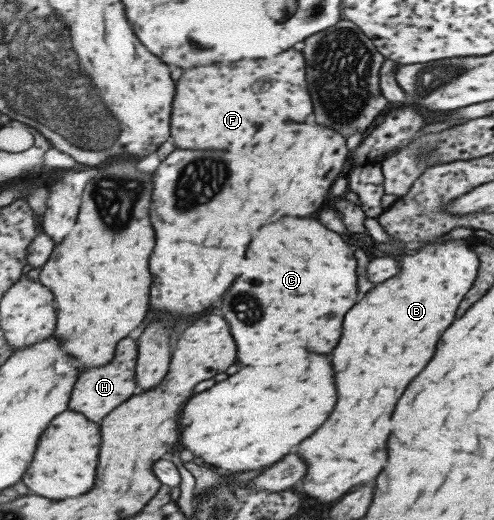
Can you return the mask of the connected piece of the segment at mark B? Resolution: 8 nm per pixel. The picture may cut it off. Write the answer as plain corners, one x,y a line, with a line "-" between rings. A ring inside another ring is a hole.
447,239
441,243
428,241
413,255
403,255
399,259
399,265
401,269
397,275
393,275
381,285
375,285
365,295
365,299
355,303
345,313
341,339
331,351
331,363
333,363
335,381
337,381
335,385
337,403
329,419
325,419
325,423
313,435
309,435
309,439
303,439
297,445
297,455
307,465
307,473
301,481
301,493
307,497
313,497
319,503
337,501
341,495
345,495
353,487
375,479
375,475
381,471
387,459
385,441
389,435
387,431
379,431
379,429
389,421
389,413
393,411
397,397
409,385
407,381
411,381
423,369
423,365
431,359
435,343
441,337
439,333
443,333
445,327
449,327
449,323
455,319
453,315
457,311
457,303
463,299
463,295
469,291
469,287
475,281
478,259
465,241

